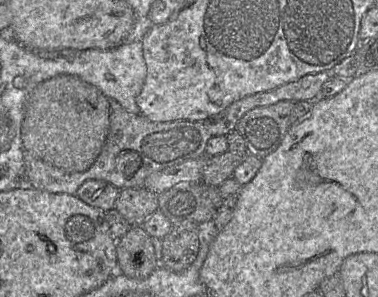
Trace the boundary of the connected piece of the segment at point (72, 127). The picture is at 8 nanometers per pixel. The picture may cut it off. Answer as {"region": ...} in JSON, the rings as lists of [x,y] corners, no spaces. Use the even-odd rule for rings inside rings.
{"region":[[[59,75],[37,85],[28,97],[21,139],[25,151],[36,158],[66,171],[82,172],[100,155],[109,129],[109,99],[79,77]]]}

